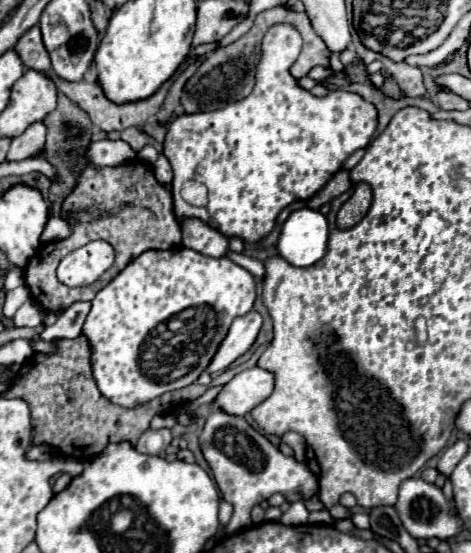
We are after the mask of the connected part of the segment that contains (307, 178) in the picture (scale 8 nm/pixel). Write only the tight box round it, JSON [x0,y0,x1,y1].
[164,25,378,241]

